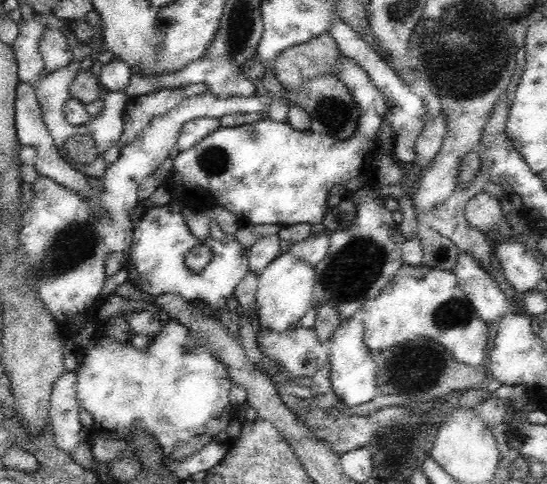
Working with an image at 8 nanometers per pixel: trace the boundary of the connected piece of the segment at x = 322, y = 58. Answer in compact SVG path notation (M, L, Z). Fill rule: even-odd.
M328 31L309 40L290 46L277 56L274 72L286 92L305 80L321 74L334 73L340 50Z

